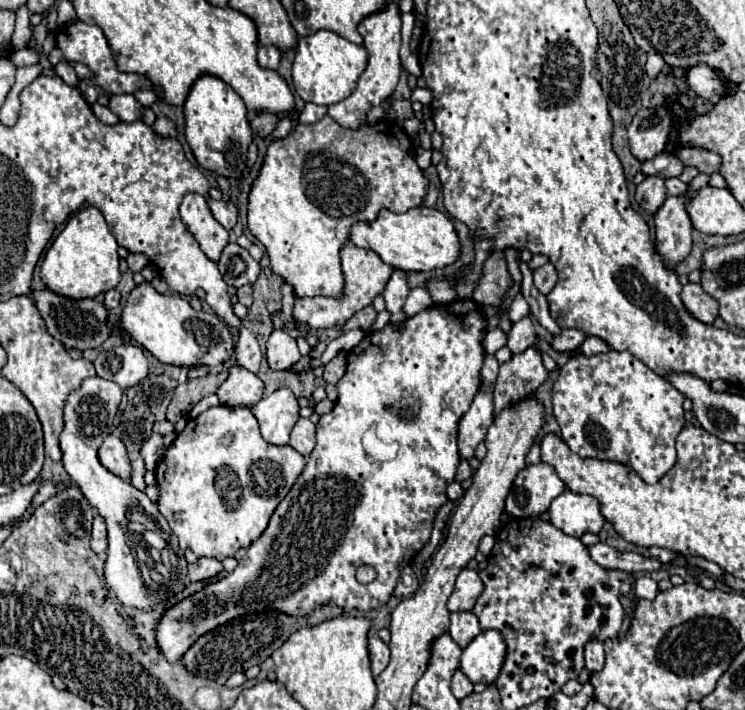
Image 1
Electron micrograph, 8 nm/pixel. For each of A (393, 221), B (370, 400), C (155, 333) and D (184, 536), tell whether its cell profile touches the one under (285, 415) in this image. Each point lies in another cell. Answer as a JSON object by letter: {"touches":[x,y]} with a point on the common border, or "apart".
{"A":"apart","B":"apart","C":"apart","D":{"touches":[260,430]}}

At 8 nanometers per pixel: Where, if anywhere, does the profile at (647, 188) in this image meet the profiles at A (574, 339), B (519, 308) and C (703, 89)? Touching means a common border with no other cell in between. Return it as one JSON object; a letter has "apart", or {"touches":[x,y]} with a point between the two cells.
{"A":"apart","B":"apart","C":"apart"}

